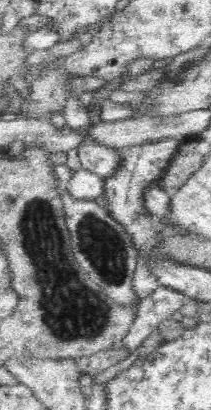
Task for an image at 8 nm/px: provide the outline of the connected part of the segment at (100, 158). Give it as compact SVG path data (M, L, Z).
M93 136L83 140L77 149L81 168L101 178L113 174L121 162L121 157L117 155L116 149L97 143Z

